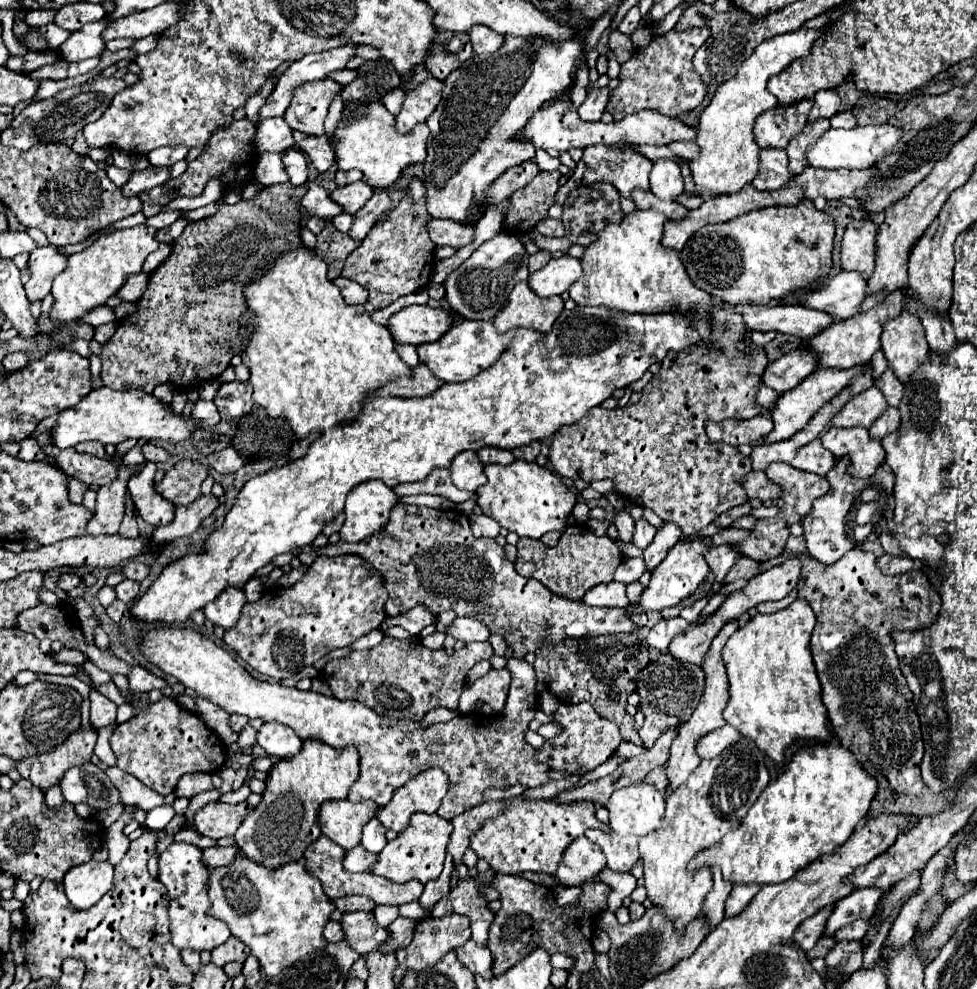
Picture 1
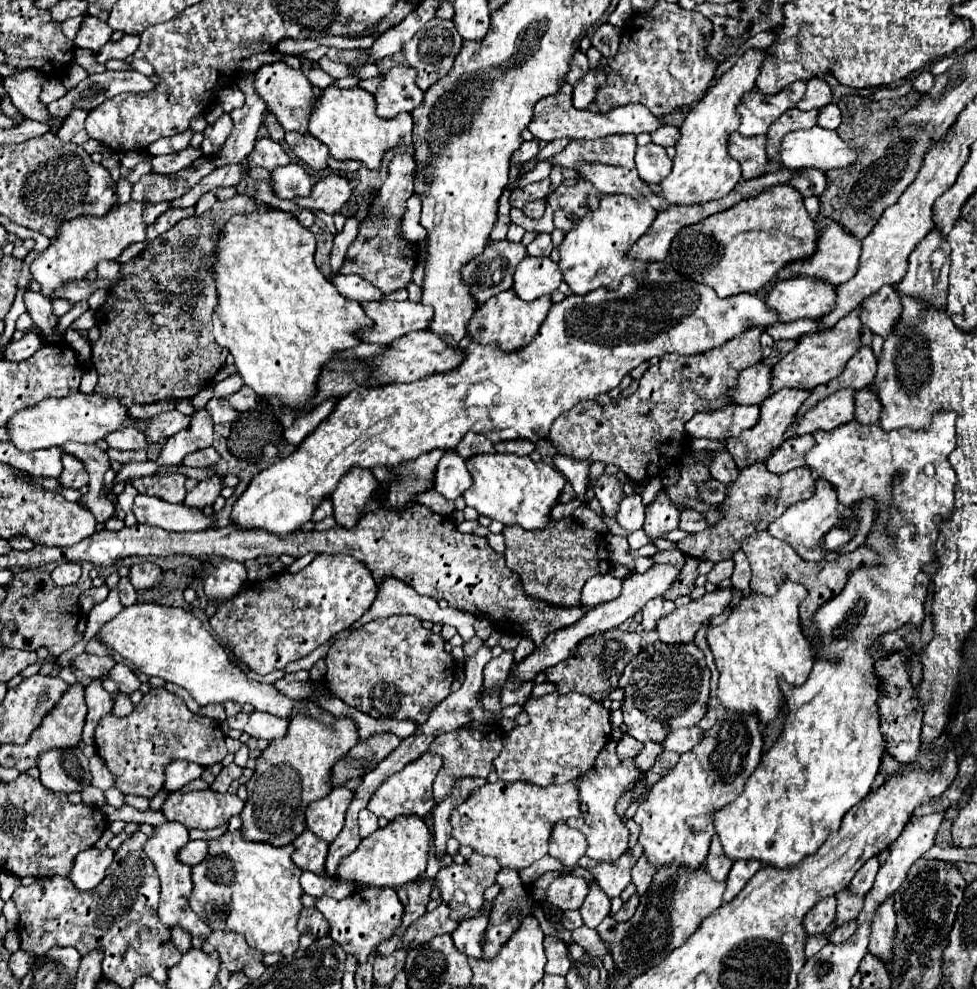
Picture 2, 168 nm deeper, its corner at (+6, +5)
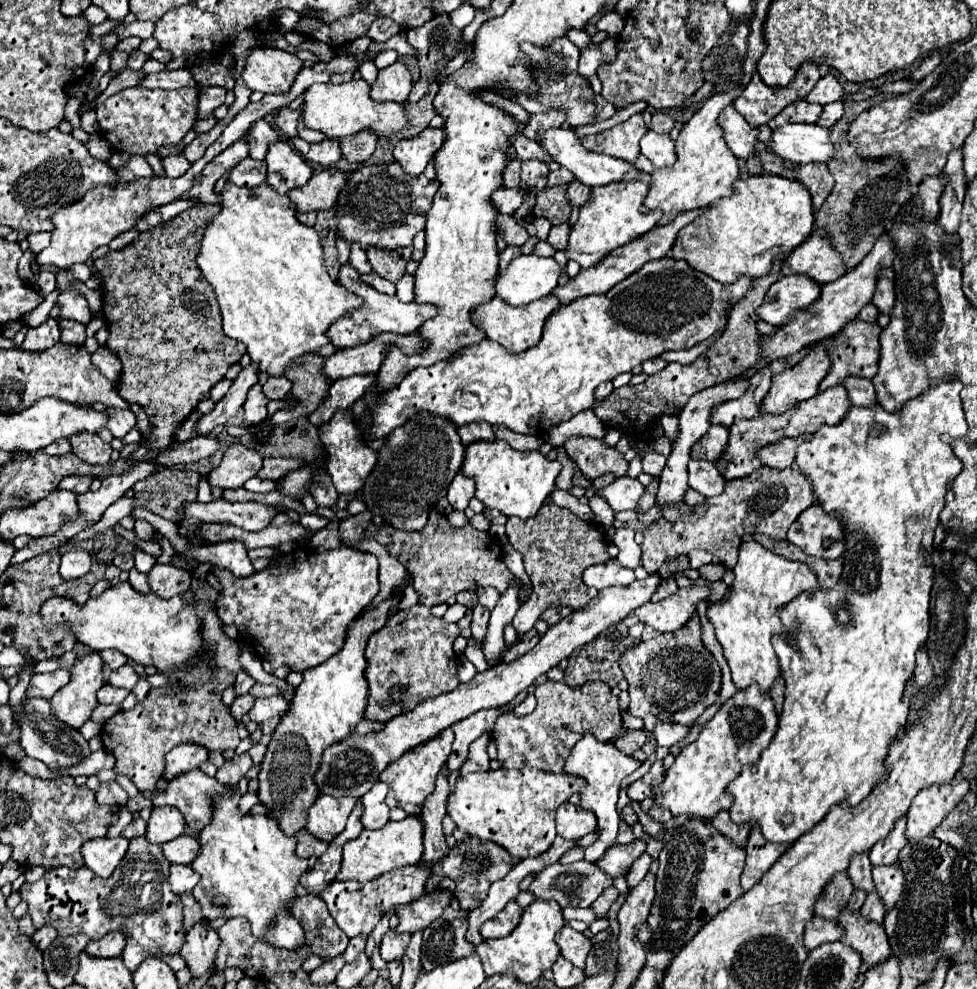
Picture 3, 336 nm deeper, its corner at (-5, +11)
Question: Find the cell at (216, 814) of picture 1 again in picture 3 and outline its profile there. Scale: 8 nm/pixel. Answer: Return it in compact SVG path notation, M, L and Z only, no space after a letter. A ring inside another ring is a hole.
M200 769L188 771L172 781L168 781L168 787L164 793L158 793L154 797L156 807L176 807L192 833L198 833L212 821L212 805L216 795L224 795L234 791L230 785L220 785L214 777L208 777Z

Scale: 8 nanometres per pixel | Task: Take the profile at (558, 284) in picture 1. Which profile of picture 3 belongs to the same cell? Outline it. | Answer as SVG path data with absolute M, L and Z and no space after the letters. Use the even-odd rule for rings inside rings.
M520 255L496 277L496 295L510 305L528 305L552 293L558 285L562 267L554 257Z

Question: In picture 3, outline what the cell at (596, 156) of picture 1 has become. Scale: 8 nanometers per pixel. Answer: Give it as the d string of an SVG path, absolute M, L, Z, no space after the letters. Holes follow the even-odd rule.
M638 113L638 115L632 115L628 121L622 121L622 123L606 129L602 133L584 137L580 141L588 151L604 153L604 155L618 157L618 159L634 163L640 155L640 145L638 143L644 137L646 131L648 129L644 125L644 119Z

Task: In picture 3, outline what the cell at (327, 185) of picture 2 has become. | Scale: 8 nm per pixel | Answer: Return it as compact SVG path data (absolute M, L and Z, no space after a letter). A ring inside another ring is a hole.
M326 169L320 173L314 173L308 181L308 185L288 191L290 201L298 207L298 211L322 211L332 209L336 205L336 197L340 195L340 189L346 185L346 175L340 169Z

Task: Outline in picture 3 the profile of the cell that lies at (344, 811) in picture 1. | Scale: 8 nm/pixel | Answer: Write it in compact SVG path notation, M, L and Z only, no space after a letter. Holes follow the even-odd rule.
M320 795L308 811L308 833L320 837L322 841L332 841L346 827L346 819L356 805L354 797L328 797Z

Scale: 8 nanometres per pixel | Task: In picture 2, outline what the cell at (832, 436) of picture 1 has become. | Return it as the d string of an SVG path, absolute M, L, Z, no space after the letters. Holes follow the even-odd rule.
M935 411L927 429L905 427L887 433L879 425L849 421L833 431L815 431L813 437L815 447L805 453L805 467L831 483L831 487L837 491L839 503L845 507L855 507L861 505L863 499L873 499L877 507L885 507L877 509L873 527L867 535L867 547L881 559L873 567L857 567L849 575L843 591L829 599L813 615L811 621L819 629L821 639L821 643L813 647L813 669L803 685L789 685L787 681L779 681L787 709L785 725L773 747L763 755L757 771L753 771L753 775L747 779L743 793L733 803L711 813L709 821L703 817L693 819L695 829L703 829L709 823L715 825L715 831L729 859L759 859L763 865L775 865L781 869L795 865L803 857L815 853L817 847L821 847L829 837L829 833L839 829L843 815L853 805L863 801L863 797L871 791L885 751L885 737L879 731L877 709L881 679L875 675L875 657L871 649L887 631L897 631L903 625L921 627L925 617L923 603L929 585L925 567L927 563L935 561L931 551L931 543L937 539L939 519L935 517L941 517L943 521L947 515L951 515L955 487L955 471L949 463L949 453L955 449L953 411Z

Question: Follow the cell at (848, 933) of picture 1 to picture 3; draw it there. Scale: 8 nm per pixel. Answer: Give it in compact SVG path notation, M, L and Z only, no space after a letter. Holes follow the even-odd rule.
M868 853L866 855L858 855L856 859L852 857L852 865L848 867L848 877L852 879L852 885L856 889L862 889L866 893L872 893L874 891L872 865L868 861Z

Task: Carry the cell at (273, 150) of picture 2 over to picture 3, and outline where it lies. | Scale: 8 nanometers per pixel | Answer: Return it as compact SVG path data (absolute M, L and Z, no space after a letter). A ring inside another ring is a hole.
M260 119L256 121L250 131L248 131L248 143L250 143L250 157L254 157L256 161L264 161L266 153L268 153L268 145L280 141L278 131L266 121Z

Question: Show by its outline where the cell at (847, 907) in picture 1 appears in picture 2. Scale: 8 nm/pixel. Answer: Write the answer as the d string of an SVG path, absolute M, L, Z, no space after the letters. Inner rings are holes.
M875 855L875 857L867 859L867 861L865 861L865 865L857 871L857 875L853 877L853 881L851 881L851 885L849 885L851 893L867 895L867 893L869 893L869 889L873 887L873 881L875 881L875 875L877 875L879 867L881 867L881 865L879 865L879 855Z

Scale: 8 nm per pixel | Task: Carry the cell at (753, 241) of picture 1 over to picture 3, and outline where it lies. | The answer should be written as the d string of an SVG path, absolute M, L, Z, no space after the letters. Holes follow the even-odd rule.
M754 175L746 181L738 179L732 197L720 199L702 217L686 225L678 233L672 257L684 259L720 283L734 283L742 275L760 279L772 271L776 255L788 255L810 237L812 229L812 197L800 181L780 175Z

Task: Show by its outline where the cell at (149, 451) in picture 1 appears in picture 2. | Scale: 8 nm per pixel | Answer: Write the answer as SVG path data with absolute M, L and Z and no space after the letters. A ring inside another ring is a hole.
M125 419L125 427L119 427L113 433L107 433L103 437L107 441L107 445L111 449L119 449L119 451L129 451L129 449L141 449L147 447L145 435L133 425L131 419Z

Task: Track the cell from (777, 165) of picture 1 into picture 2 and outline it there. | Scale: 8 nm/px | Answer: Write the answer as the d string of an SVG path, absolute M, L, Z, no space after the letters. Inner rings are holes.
M733 131L733 135L729 135L729 155L741 165L743 179L763 175L767 165L765 135L741 137L737 131Z

